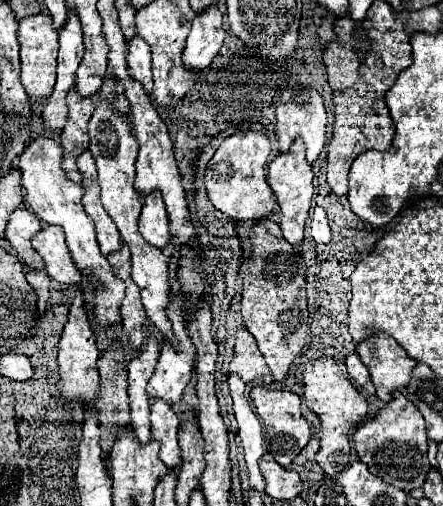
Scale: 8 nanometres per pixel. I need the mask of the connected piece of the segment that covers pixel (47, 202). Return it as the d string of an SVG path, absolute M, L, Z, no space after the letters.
M37 136L27 142L25 150L19 154L19 170L23 174L25 198L31 210L35 212L35 216L39 216L47 224L57 224L63 228L67 246L71 250L71 256L77 268L89 272L103 284L103 288L97 288L95 316L101 326L111 326L117 320L121 320L119 306L125 296L125 284L113 274L109 260L97 248L93 218L83 210L83 204L81 204L83 188L65 176L65 172L61 170L61 156L63 156L63 148L49 136Z

